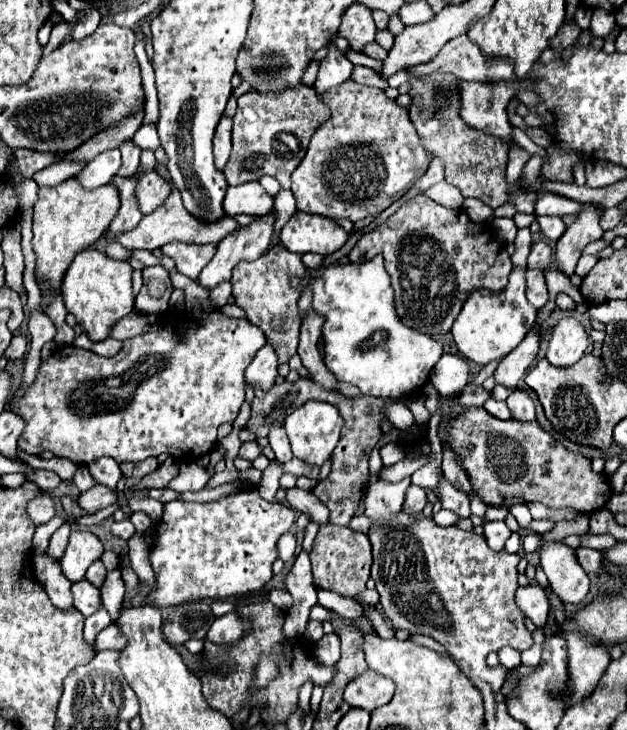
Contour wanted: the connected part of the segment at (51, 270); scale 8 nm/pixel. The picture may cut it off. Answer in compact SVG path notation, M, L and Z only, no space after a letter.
M69 177L55 187L41 187L33 209L33 249L37 255L35 275L45 277L53 289L59 291L65 269L73 257L85 247L93 245L109 227L119 209L119 193L115 185L99 189L85 189L77 177Z

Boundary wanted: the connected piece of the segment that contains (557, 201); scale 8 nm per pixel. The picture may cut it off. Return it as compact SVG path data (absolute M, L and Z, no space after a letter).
M539 193L535 201L537 215L567 215L567 213L577 215L585 207L587 207L585 203L577 203L555 193Z

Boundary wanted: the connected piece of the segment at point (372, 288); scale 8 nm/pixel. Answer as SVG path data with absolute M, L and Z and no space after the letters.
M381 255L365 263L331 263L321 269L307 269L303 277L293 277L291 283L295 289L309 287L313 291L313 309L315 313L321 313L321 317L325 317L325 365L339 381L359 387L363 395L393 399L411 395L421 383L429 381L431 369L443 355L443 345L431 335L421 333L419 329L409 329L401 321L401 317L397 317L397 311L393 309L393 287L389 281L389 273L385 273Z

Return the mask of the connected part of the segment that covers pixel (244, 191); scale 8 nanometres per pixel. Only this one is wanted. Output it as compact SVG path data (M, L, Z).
M247 181L227 189L223 209L227 215L265 215L273 209L273 199L265 193L259 181Z

